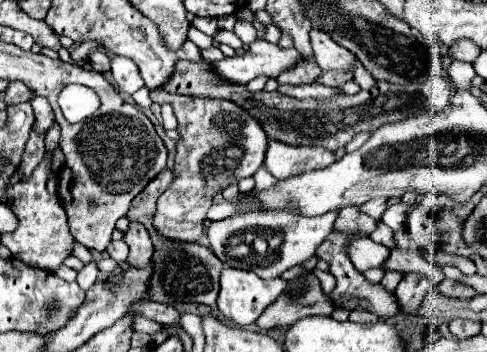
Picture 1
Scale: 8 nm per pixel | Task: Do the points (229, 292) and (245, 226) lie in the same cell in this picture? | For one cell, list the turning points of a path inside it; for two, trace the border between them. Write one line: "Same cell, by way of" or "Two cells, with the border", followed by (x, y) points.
Two cells, with the border (223, 265), (228, 265), (232, 268), (239, 268), (240, 270), (255, 272), (260, 278), (272, 279), (280, 277)

